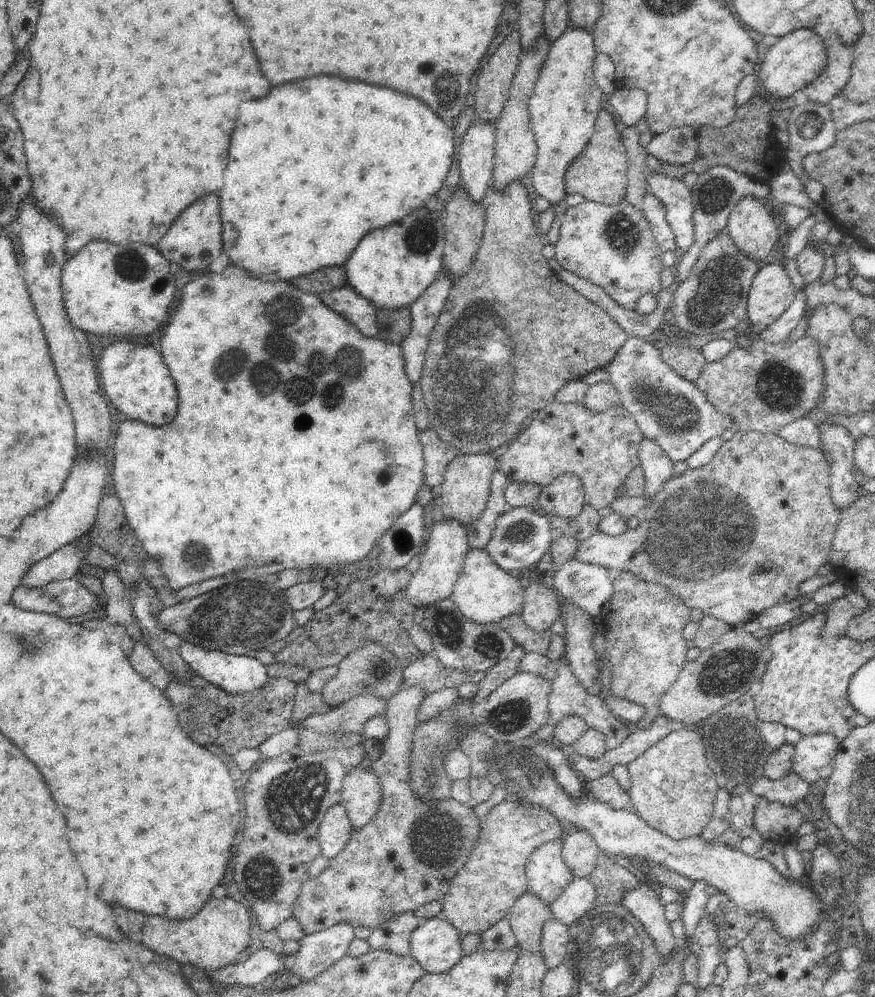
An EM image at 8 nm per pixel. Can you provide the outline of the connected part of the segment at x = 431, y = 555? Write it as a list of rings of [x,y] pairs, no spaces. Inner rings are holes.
[[[444,519],[441,524],[435,525],[429,522],[432,533],[428,540],[428,549],[421,554],[421,564],[418,570],[412,575],[407,586],[405,600],[415,608],[425,610],[433,604],[450,599],[458,575],[462,572],[466,555],[469,551],[469,540],[467,529],[457,520]]]

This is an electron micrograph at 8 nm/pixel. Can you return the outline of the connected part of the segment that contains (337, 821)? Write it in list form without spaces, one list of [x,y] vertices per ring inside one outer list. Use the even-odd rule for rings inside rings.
[[[340,802],[329,808],[318,831],[321,854],[329,860],[338,856],[344,850],[353,832],[353,824],[348,818],[344,805]]]

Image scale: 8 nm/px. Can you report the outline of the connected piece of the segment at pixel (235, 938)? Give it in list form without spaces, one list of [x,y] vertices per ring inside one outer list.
[[[212,896],[200,912],[186,920],[169,921],[156,915],[148,916],[140,932],[139,941],[152,952],[177,960],[182,966],[192,965],[207,974],[238,962],[238,958],[240,958],[240,954],[244,950],[256,945],[254,937],[256,928],[250,917],[251,913],[251,910],[244,907],[242,903],[236,901],[233,897],[215,898]]]

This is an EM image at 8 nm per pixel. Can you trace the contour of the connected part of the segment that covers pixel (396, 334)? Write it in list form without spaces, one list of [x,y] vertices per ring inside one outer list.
[[[378,309],[377,337],[384,342],[399,345],[411,331],[411,314],[408,309]]]

